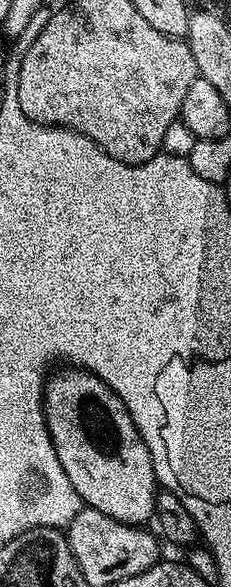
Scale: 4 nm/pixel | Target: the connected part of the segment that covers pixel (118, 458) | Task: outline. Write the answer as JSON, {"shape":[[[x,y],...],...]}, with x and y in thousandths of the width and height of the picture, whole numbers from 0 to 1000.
{"shape":[[[264,629],[277,629],[264,635],[229,634],[203,644],[190,659],[190,719],[208,722],[208,739],[234,755],[251,789],[268,789],[281,821],[377,865],[442,871],[442,877],[476,877],[476,884],[511,884],[550,894],[636,896],[675,872],[684,821],[658,777],[580,714],[563,714],[563,700],[545,700],[528,680],[511,680],[511,673],[476,666],[442,646],[377,629]]]}

